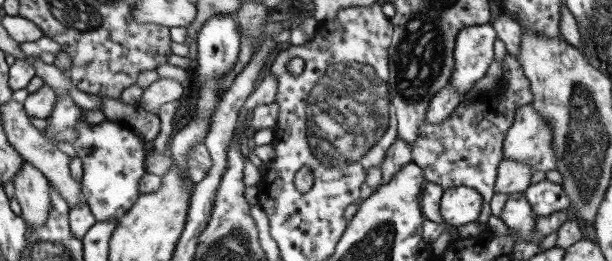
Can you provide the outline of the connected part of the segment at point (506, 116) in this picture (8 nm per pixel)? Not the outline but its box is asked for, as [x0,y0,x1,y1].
[410,51,532,227]

